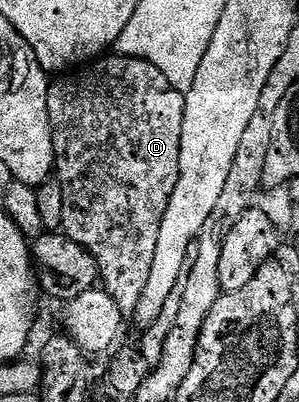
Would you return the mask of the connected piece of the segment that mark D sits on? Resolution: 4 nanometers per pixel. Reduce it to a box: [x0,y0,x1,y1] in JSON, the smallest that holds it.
[48,54,186,314]

